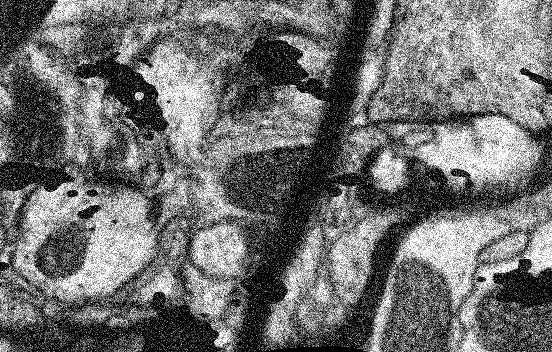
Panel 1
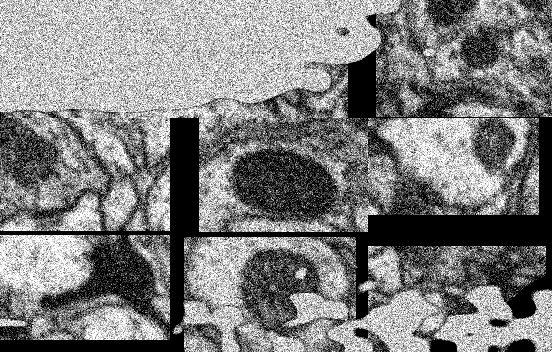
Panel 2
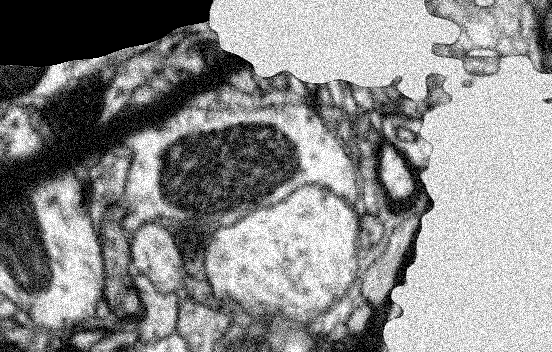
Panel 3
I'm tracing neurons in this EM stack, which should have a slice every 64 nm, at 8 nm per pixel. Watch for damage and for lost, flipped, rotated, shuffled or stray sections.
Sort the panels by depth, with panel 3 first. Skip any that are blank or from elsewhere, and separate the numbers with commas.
3, 1, 2

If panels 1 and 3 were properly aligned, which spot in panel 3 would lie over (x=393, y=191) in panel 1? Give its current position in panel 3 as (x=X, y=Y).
(x=406, y=195)

